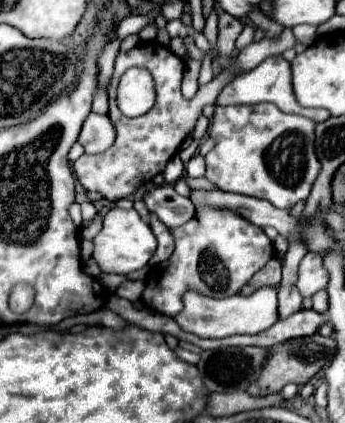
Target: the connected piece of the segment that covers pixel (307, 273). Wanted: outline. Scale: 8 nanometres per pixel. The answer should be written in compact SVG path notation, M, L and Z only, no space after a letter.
M308 254L300 262L298 270L298 288L304 298L316 294L318 290L324 290L328 284L328 272L322 266L322 260L318 260L316 254Z

